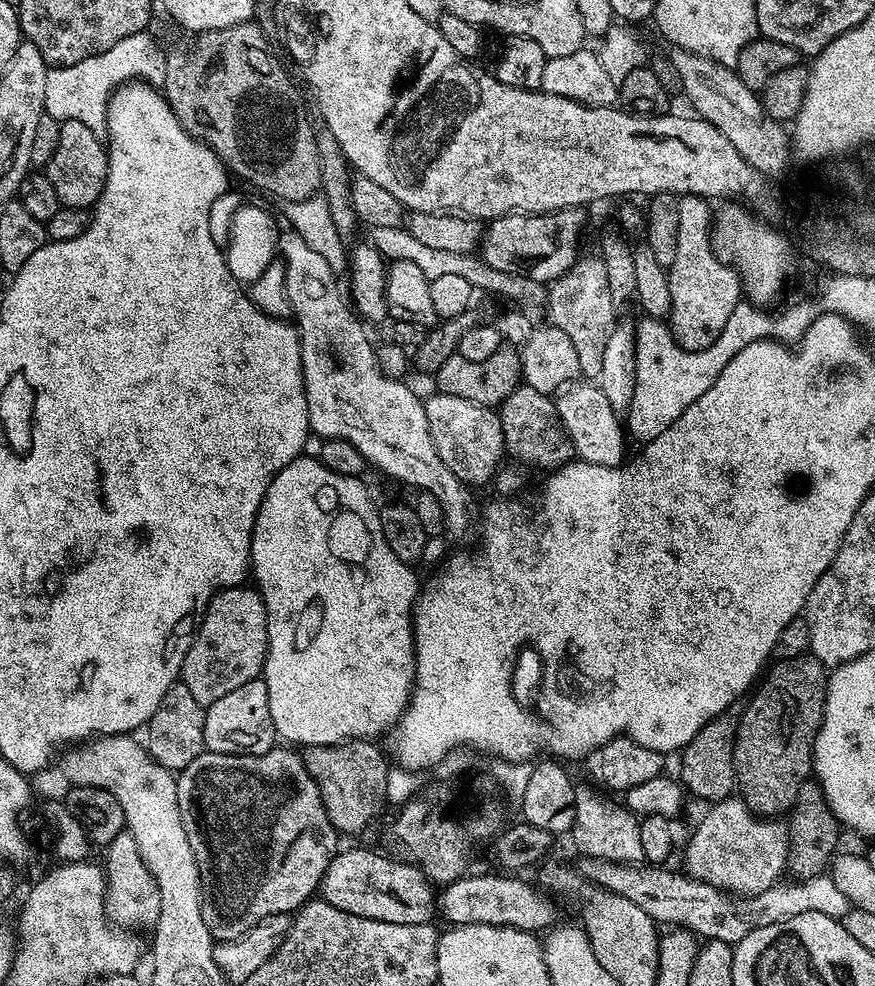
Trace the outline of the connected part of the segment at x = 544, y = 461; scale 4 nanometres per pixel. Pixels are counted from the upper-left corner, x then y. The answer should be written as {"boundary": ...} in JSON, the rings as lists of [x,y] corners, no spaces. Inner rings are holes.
{"boundary":[[[519,383],[516,389],[498,405],[502,426],[504,451],[521,465],[533,464],[536,468],[555,470],[573,459],[572,443],[560,425],[556,406],[551,395],[534,390],[534,386]],[[521,460],[521,461],[520,461]]]}

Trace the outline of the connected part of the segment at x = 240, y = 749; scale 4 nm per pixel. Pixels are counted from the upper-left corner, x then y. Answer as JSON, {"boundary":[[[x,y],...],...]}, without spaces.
{"boundary":[[[262,678],[251,680],[238,686],[238,690],[230,690],[218,702],[207,705],[204,714],[204,746],[209,752],[221,752],[222,754],[234,754],[235,756],[253,756],[254,754],[266,754],[272,748],[277,747],[278,737],[276,727],[270,718],[270,706],[266,698],[266,682]]]}

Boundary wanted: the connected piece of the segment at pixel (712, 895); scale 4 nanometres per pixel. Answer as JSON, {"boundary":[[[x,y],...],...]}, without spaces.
{"boundary":[[[580,856],[577,861],[574,864],[575,870],[584,880],[608,892],[629,898],[630,902],[641,906],[657,925],[683,926],[701,939],[726,942],[733,946],[754,930],[797,914],[822,913],[827,917],[841,919],[850,907],[847,896],[834,885],[831,875],[825,873],[812,879],[789,880],[786,884],[778,882],[758,896],[737,897],[687,875],[674,876],[672,871],[666,870],[667,867],[647,862],[639,865],[620,864],[589,856]]]}

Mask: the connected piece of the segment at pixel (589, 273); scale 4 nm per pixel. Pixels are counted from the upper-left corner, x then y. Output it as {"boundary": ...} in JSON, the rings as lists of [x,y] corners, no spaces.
{"boundary":[[[599,255],[577,259],[576,264],[566,274],[551,281],[547,289],[546,311],[551,327],[562,330],[570,337],[570,342],[578,353],[580,375],[584,378],[599,378],[602,374],[602,353],[606,351],[606,341],[618,323],[618,309],[610,296],[610,281],[606,275],[606,262]]]}

